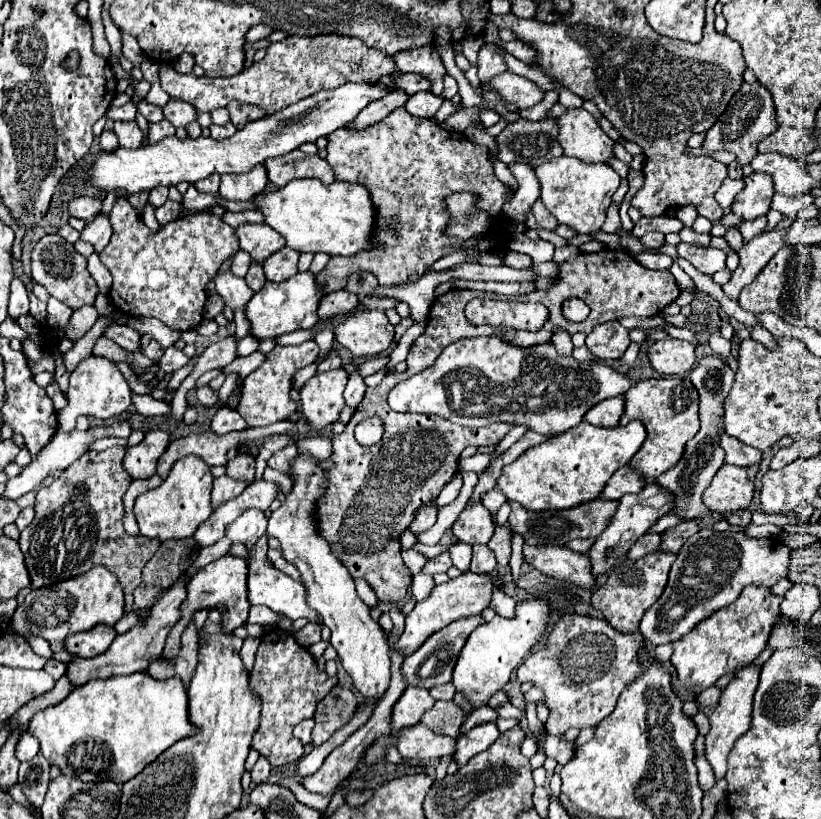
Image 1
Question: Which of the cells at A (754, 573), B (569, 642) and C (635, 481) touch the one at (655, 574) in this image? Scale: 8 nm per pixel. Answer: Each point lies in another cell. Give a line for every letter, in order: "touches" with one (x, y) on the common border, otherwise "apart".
A: touches (660, 593)
B: touches (618, 629)
C: apart

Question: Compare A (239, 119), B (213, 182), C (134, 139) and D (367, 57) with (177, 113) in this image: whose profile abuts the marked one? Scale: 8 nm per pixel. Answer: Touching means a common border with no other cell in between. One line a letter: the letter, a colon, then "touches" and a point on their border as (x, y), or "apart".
A: apart
B: apart
C: apart
D: touches (185, 101)

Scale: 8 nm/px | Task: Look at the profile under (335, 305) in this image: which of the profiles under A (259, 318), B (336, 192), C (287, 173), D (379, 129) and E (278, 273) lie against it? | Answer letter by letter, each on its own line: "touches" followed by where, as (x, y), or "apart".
A: touches (318, 306)
B: apart
C: apart
D: touches (333, 291)
E: apart

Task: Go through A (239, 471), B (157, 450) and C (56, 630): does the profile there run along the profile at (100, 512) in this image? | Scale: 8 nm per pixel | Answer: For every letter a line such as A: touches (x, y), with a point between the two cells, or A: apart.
A: apart
B: touches (124, 467)
C: touches (83, 573)

